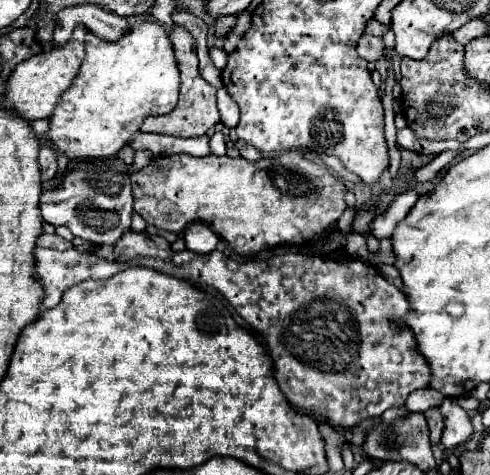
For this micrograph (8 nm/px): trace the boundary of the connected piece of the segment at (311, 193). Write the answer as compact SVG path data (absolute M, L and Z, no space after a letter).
M285 152L261 158L257 162L249 162L245 158L229 158L229 156L191 156L191 154L173 154L153 158L149 166L131 172L133 196L135 196L135 212L151 226L183 232L193 222L205 222L213 226L213 230L227 240L227 244L237 254L261 252L265 246L279 244L305 244L317 240L325 234L331 222L337 222L345 210L345 184L331 176L331 172L323 164L315 164L301 156L299 152Z

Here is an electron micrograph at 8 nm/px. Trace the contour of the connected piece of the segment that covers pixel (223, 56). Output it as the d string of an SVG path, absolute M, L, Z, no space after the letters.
M209 48L209 58L217 70L223 70L227 64L227 52L219 48Z

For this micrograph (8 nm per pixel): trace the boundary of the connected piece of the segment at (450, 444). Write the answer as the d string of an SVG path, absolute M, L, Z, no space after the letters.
M445 398L443 404L439 406L443 412L443 436L441 444L445 448L455 448L457 444L465 442L473 434L473 424L469 414L457 404L455 398Z

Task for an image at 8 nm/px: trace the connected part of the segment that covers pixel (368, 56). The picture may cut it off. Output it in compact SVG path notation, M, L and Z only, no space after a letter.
M363 36L357 44L357 54L361 58L365 58L367 62L375 62L383 56L383 44L381 44L381 38L377 36Z

